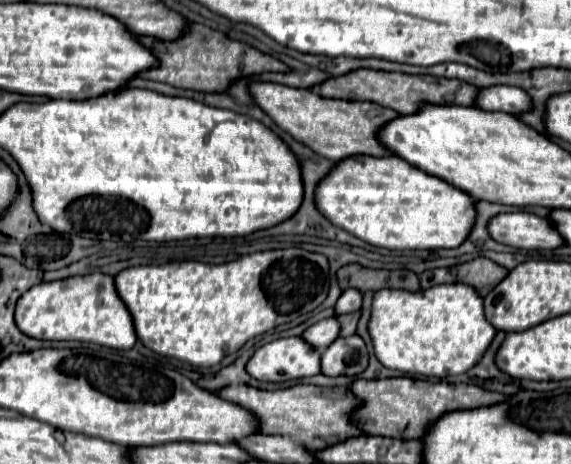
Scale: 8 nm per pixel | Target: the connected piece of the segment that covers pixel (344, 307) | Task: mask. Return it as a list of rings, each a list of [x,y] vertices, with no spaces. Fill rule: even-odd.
[[[347,289],[347,291],[343,291],[343,295],[341,295],[339,301],[337,301],[337,307],[335,307],[335,309],[337,309],[337,315],[359,311],[359,309],[361,309],[361,303],[363,303],[361,291]]]

